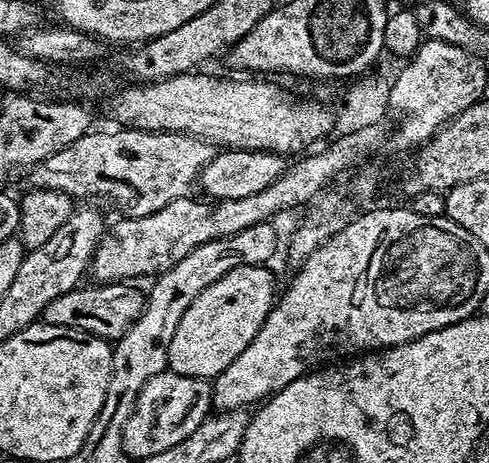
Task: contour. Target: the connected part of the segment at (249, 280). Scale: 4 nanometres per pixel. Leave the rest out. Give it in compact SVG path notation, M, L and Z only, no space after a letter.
M242 265L238 269L230 269L230 273L218 277L214 285L202 289L202 293L194 297L194 305L190 305L186 313L182 313L182 321L178 321L178 329L170 341L168 370L209 381L224 372L226 365L230 365L230 361L234 361L234 357L238 357L238 353L242 353L242 349L246 349L246 345L250 345L250 341L258 337L258 329L262 329L266 317L276 305L276 279L267 271L268 269L264 265Z

